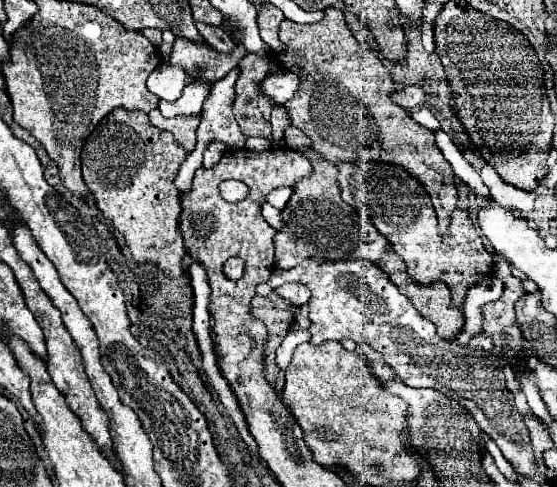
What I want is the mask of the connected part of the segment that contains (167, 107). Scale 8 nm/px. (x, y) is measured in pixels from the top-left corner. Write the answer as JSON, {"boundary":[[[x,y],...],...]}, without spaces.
{"boundary":[[[191,82],[185,86],[183,90],[183,96],[177,100],[177,102],[165,102],[165,100],[159,100],[159,110],[165,118],[173,118],[173,116],[179,116],[179,114],[199,114],[201,106],[203,106],[203,100],[207,98],[205,94],[211,90],[211,84],[205,84],[205,82]]]}

